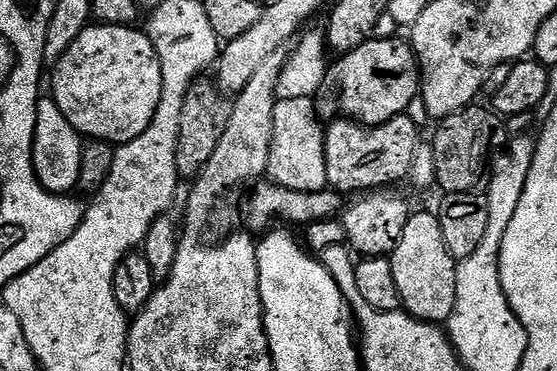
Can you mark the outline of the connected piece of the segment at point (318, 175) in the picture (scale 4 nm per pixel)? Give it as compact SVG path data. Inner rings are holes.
M314 98L276 100L273 113L273 139L270 143L268 178L277 185L290 184L296 189L314 191L324 188L328 181L325 166L324 126L315 110Z

